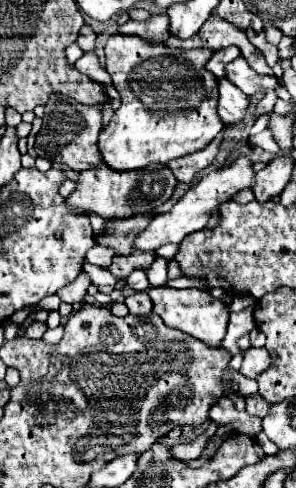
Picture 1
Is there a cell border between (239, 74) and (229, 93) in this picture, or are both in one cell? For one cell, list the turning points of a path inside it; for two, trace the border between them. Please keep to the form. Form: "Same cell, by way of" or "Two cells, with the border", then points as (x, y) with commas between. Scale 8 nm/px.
Two cells, with the border (225, 77), (230, 82), (233, 82), (234, 86), (237, 86), (240, 90), (242, 90), (244, 94), (247, 94), (249, 97)

